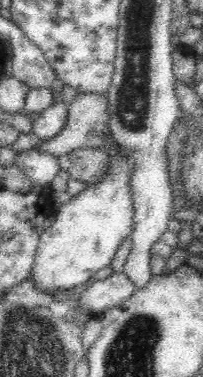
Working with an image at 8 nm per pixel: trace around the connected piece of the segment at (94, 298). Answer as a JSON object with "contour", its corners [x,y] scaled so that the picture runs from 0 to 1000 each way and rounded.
{"contour":[[[557,721],[527,737],[463,743],[404,780],[384,809],[433,830],[473,833],[493,844],[522,820],[552,817],[596,796],[660,780],[670,761],[621,735],[621,724]]]}

